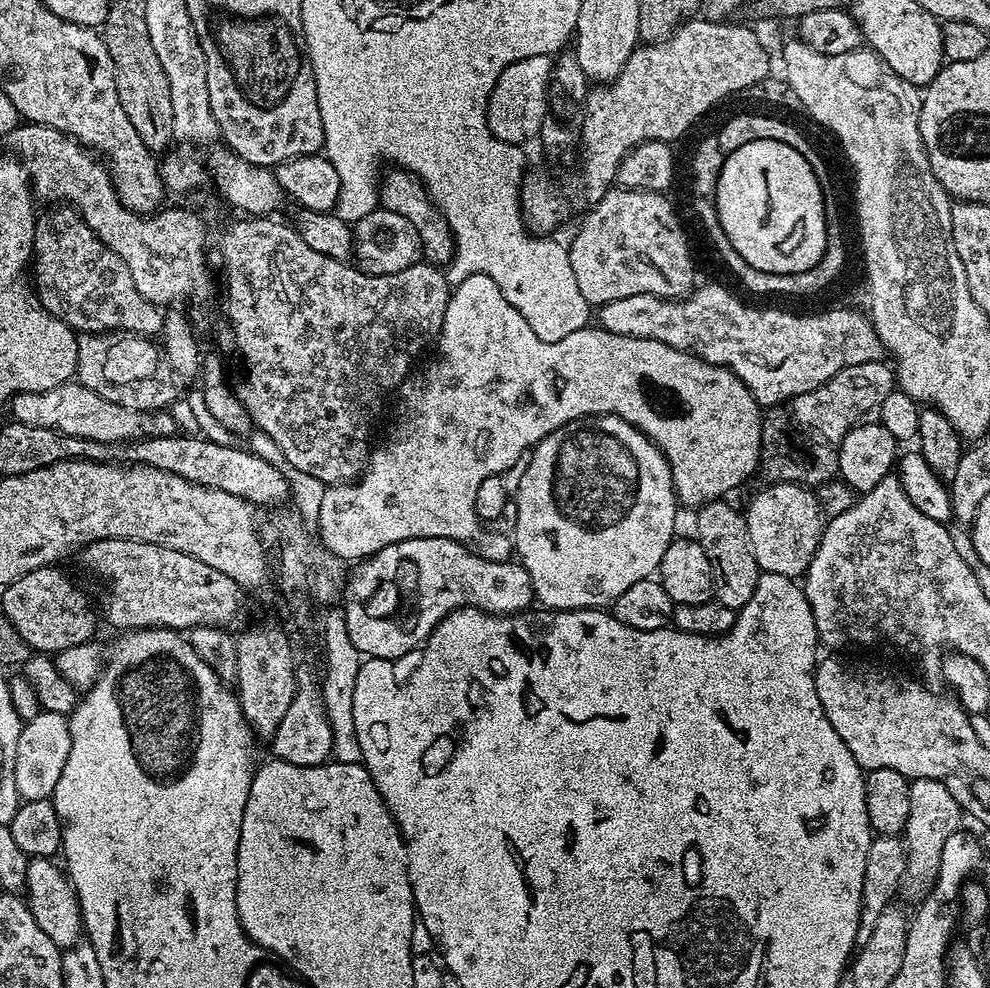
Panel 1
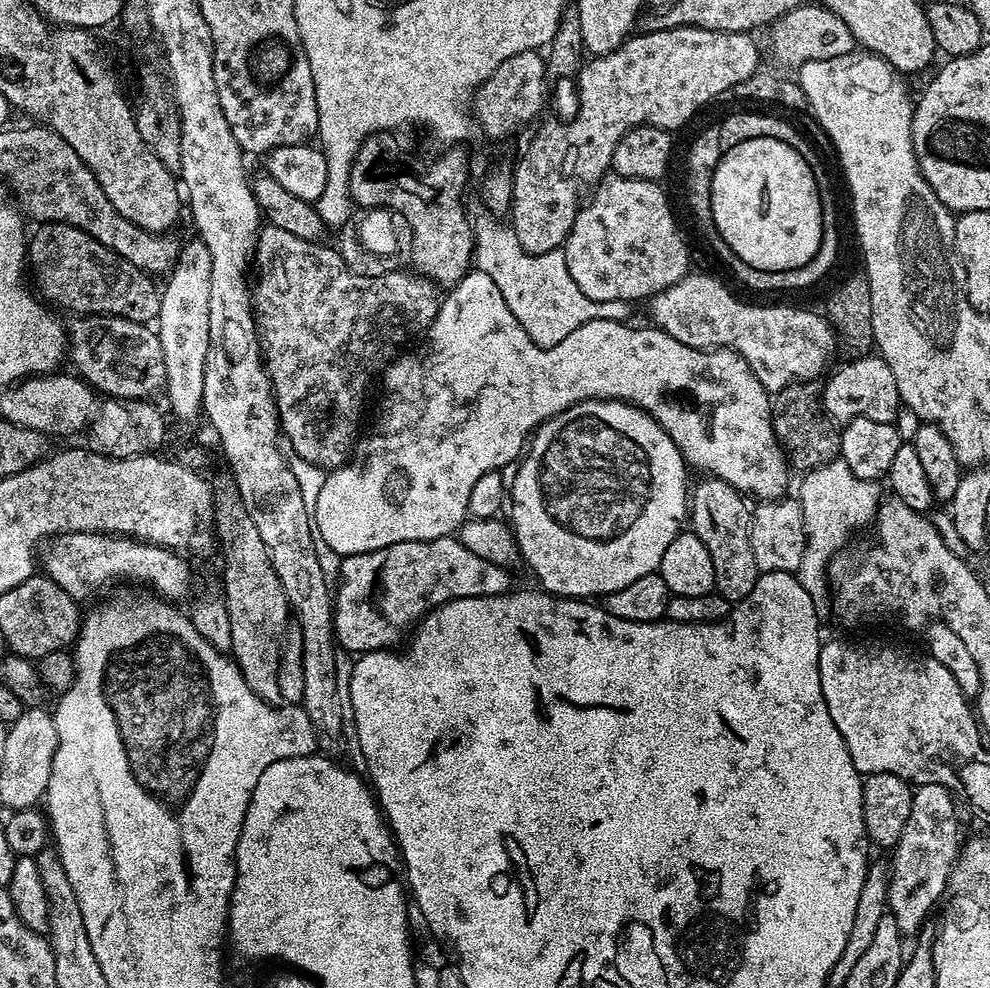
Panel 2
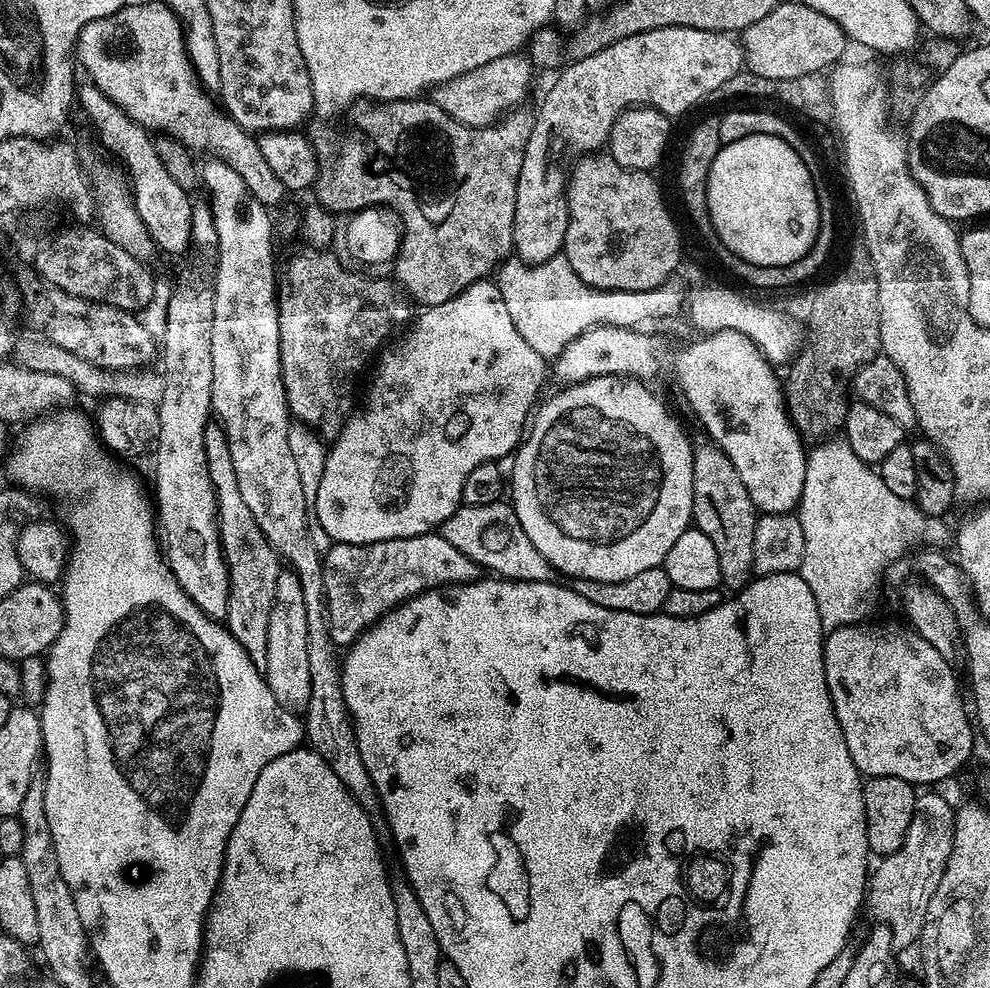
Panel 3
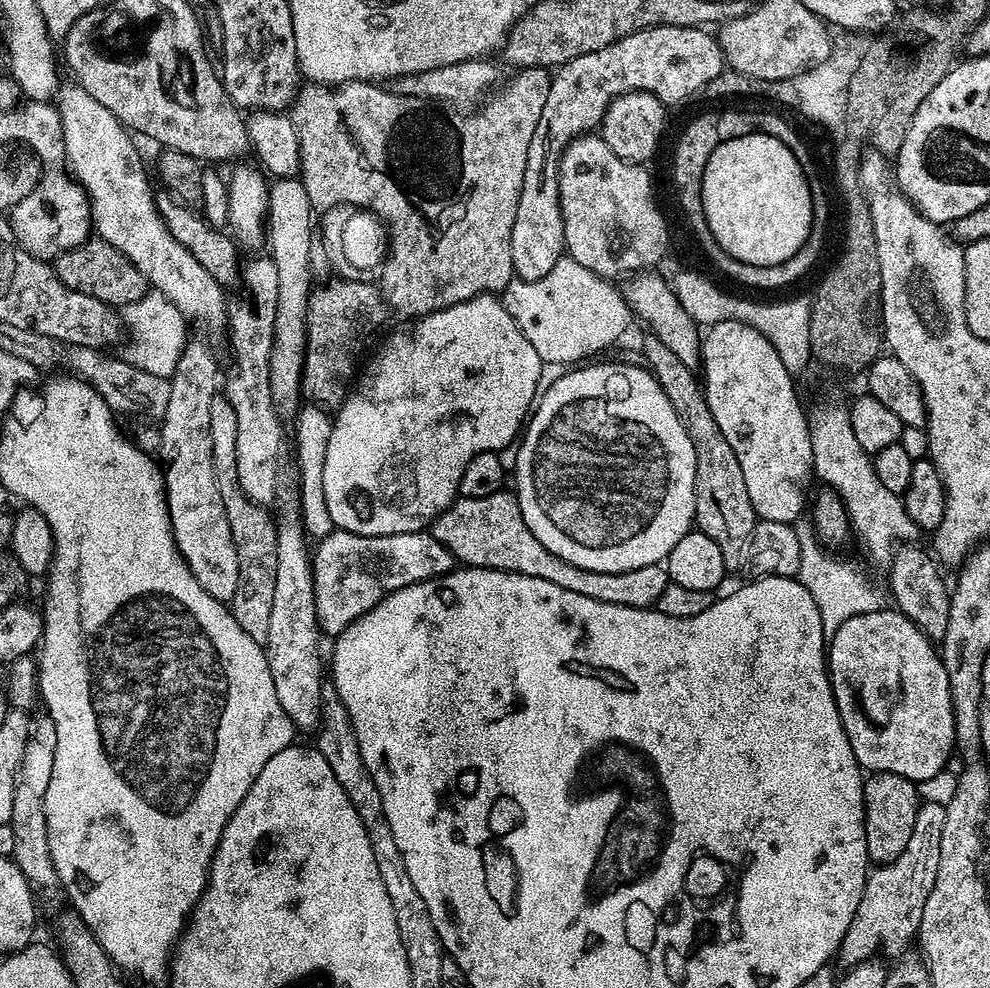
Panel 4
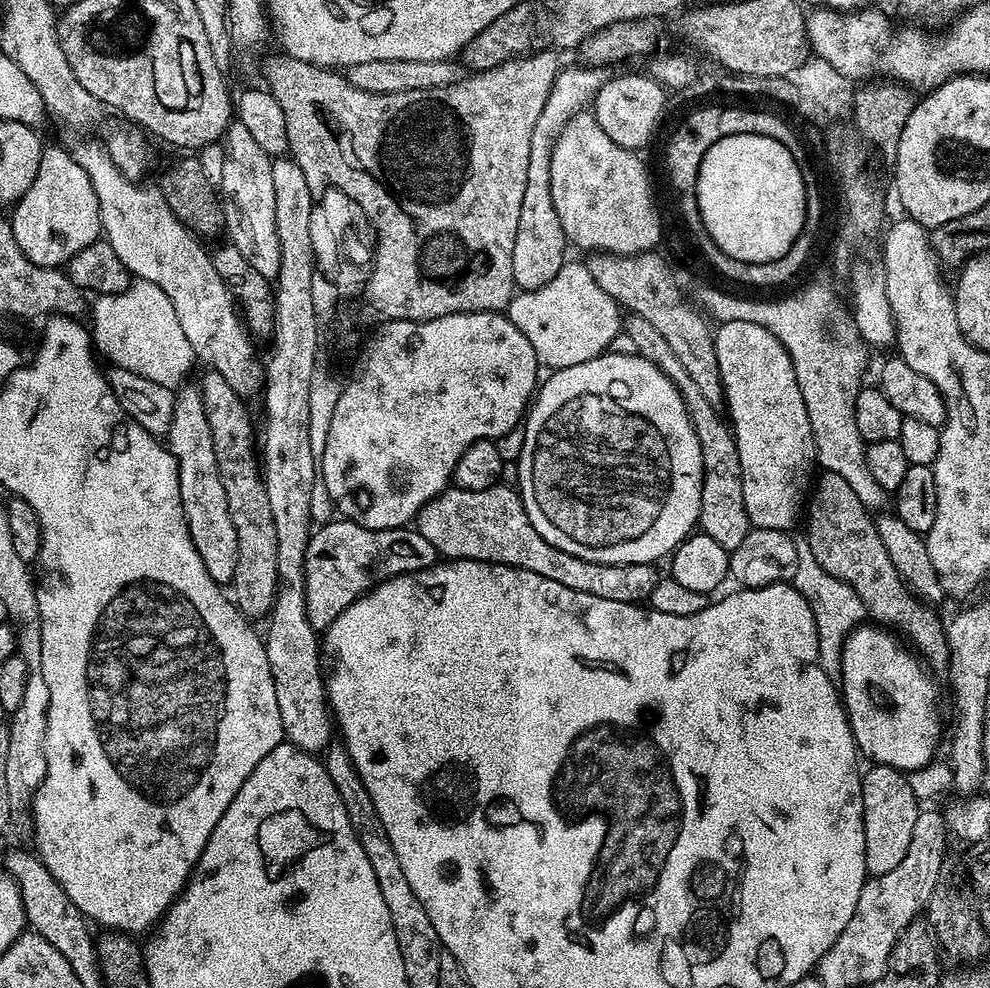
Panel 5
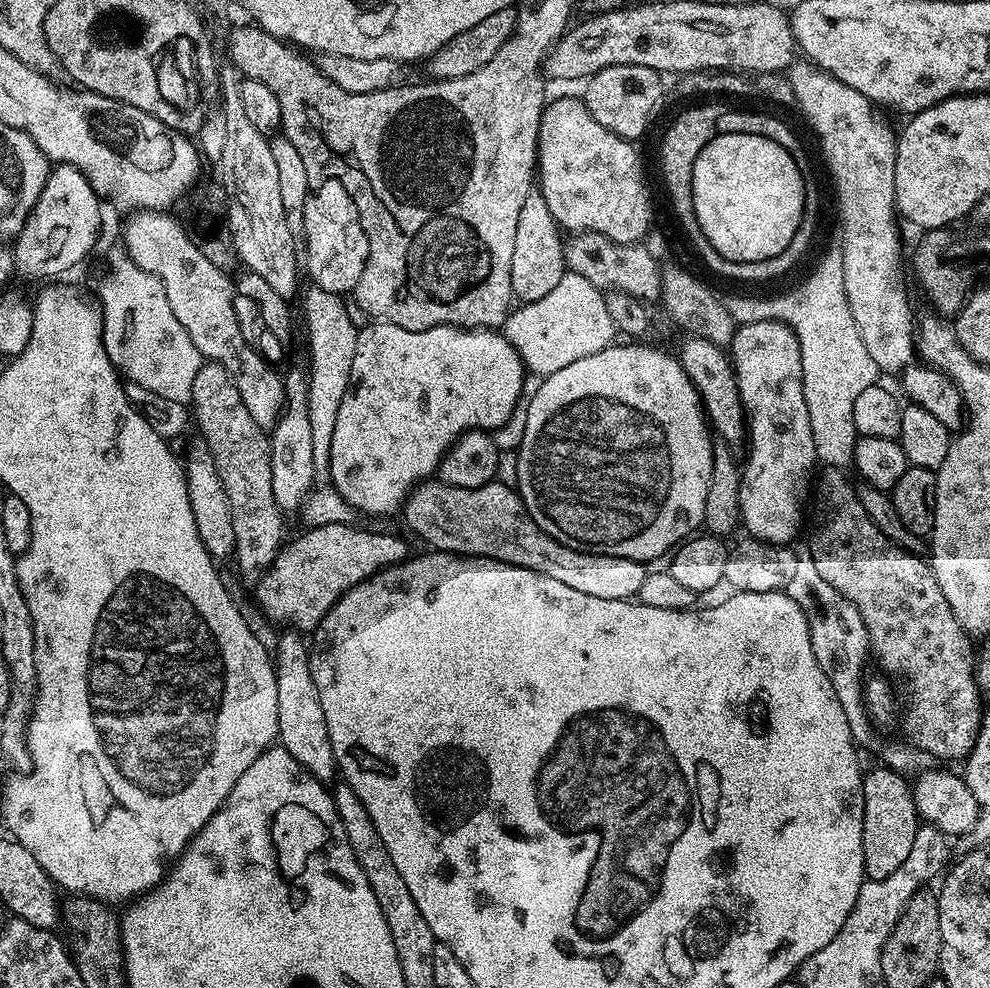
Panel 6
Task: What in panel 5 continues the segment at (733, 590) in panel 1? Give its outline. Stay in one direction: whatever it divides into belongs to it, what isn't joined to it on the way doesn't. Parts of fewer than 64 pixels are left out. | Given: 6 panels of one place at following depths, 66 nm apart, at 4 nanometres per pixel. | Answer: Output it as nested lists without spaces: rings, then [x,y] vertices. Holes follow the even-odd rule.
[[[625,315],[622,332],[625,337],[628,335],[635,355],[646,358],[646,362],[654,362],[654,366],[658,366],[658,370],[662,370],[662,374],[666,374],[666,378],[674,382],[684,400],[690,424],[694,426],[694,434],[698,434],[698,446],[702,450],[704,477],[698,528],[703,535],[714,538],[714,542],[718,542],[718,546],[722,546],[730,554],[740,545],[742,538],[746,538],[750,525],[742,490],[742,462],[738,462],[738,446],[736,439],[732,437],[729,421],[717,405],[706,402],[705,396],[698,391],[698,385],[692,381],[690,374],[686,374],[682,362],[678,362],[678,357],[674,355],[674,350],[668,345],[666,338],[662,338],[662,334],[658,334],[658,330],[654,330],[654,326],[646,322],[646,318]]]

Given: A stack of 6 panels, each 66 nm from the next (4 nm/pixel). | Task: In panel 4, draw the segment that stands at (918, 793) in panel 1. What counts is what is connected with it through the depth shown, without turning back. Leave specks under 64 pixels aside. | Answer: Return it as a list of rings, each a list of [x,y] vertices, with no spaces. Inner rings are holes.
[[[921,803],[916,809],[914,818],[914,834],[910,834],[910,842],[894,862],[873,867],[868,874],[868,880],[864,883],[864,893],[858,902],[858,910],[854,910],[854,918],[846,930],[846,934],[840,943],[838,960],[845,965],[845,969],[851,970],[857,964],[873,959],[876,951],[883,946],[888,952],[900,954],[905,951],[908,943],[917,939],[920,923],[922,922],[922,910],[926,910],[926,898],[930,898],[930,890],[934,890],[934,882],[938,878],[938,854],[942,846],[942,826],[946,823],[946,810],[938,804]]]

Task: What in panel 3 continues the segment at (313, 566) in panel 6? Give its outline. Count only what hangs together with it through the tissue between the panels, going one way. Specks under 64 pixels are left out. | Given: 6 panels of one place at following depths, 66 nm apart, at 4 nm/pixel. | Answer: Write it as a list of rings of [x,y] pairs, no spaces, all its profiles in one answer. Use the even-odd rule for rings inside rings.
[[[427,532],[414,538],[394,538],[373,544],[333,543],[328,552],[323,553],[324,597],[328,603],[328,627],[332,630],[332,641],[338,646],[351,646],[369,628],[400,604],[413,600],[429,588],[442,588],[450,584],[468,584],[477,579],[478,566],[462,550],[450,546],[446,538],[436,532]]]

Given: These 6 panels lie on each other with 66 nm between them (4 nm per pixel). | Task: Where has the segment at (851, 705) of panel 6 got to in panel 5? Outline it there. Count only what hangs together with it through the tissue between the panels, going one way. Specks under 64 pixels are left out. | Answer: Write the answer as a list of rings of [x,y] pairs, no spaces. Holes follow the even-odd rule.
[[[800,534],[795,537],[796,549],[798,550],[798,570],[794,574],[791,583],[810,602],[810,610],[814,614],[814,622],[818,630],[818,650],[820,651],[820,665],[822,670],[834,682],[839,681],[842,670],[842,650],[846,638],[854,629],[865,623],[866,613],[862,598],[849,586],[845,580],[834,578],[818,566],[818,558],[810,554],[810,542],[807,535]]]

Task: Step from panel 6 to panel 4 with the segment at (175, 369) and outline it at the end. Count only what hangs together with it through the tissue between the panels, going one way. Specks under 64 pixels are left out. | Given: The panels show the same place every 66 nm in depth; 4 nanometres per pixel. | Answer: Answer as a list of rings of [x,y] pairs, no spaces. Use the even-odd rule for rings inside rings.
[[[149,290],[134,302],[123,305],[122,328],[128,331],[128,341],[124,344],[122,358],[131,366],[147,373],[170,377],[175,364],[184,350],[186,321],[184,315],[169,302],[163,294]]]

